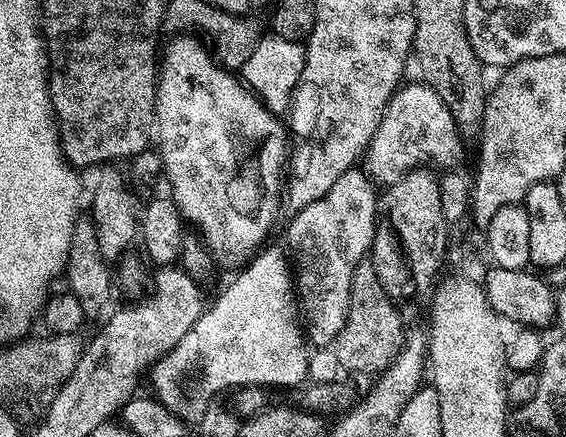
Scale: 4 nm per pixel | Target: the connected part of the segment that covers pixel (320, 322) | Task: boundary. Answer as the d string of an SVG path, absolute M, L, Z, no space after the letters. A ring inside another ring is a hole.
M348 170L339 182L315 202L292 215L287 252L295 277L295 291L308 339L332 345L343 330L349 309L349 291L355 266L366 259L379 220L379 196L364 171Z

